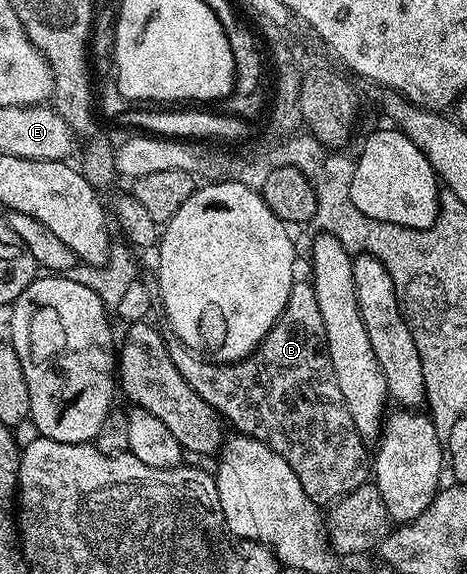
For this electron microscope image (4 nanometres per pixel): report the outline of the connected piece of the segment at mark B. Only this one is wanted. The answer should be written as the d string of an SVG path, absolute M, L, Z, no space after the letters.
M297 279L290 290L290 298L266 338L246 358L232 364L205 358L185 346L177 336L166 340L170 362L178 366L178 374L186 378L190 390L202 398L219 416L232 424L241 436L249 436L258 442L266 442L270 450L282 454L290 462L290 470L298 474L302 490L318 505L328 506L340 499L345 492L352 492L370 480L370 448L358 434L350 410L346 410L346 398L338 390L338 378L334 378L334 366L330 362L326 326L318 311L318 297L314 286L307 279Z

